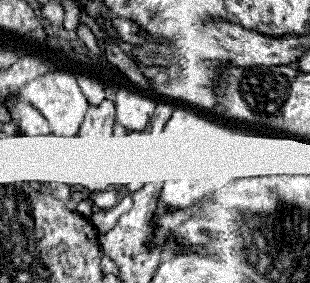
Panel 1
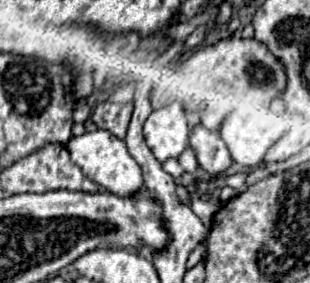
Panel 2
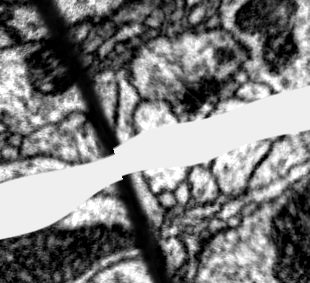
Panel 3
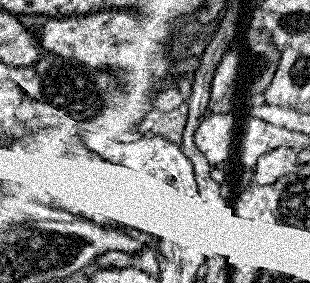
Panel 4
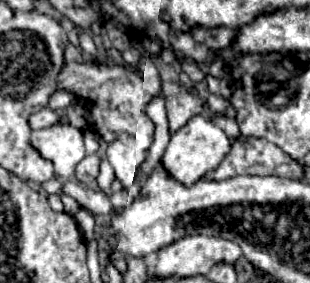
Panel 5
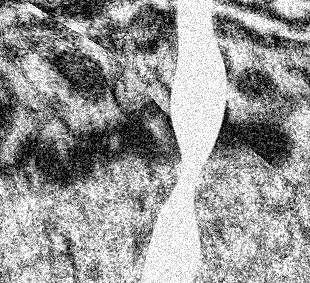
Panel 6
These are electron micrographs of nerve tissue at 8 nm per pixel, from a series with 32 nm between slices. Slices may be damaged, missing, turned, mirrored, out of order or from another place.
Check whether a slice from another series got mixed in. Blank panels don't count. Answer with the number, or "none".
6

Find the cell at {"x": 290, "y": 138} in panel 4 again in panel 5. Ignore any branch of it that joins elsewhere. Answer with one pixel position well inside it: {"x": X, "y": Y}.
{"x": 61, "y": 144}

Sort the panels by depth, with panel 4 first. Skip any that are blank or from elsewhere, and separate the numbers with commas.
4, 1, 2, 3, 5

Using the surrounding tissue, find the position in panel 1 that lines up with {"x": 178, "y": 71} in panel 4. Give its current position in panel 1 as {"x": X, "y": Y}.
{"x": 163, "y": 72}

